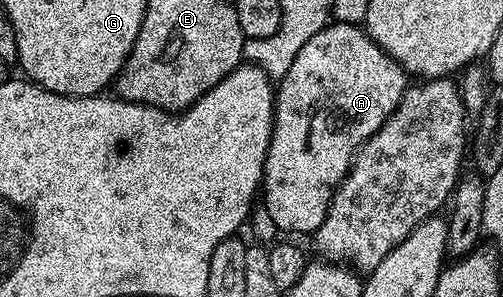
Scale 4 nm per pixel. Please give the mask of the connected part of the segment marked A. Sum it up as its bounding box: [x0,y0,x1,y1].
[262,22,410,236]

